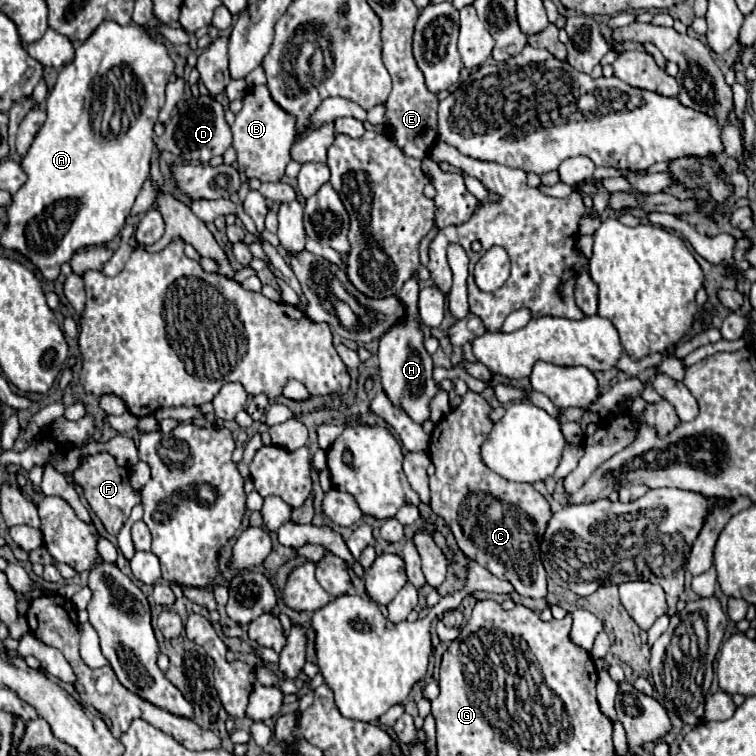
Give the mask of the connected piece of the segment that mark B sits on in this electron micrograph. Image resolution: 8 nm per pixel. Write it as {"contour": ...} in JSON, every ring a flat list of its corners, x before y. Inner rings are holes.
{"contour":[[258,85,252,87,244,97,244,107,232,125,232,137,232,147,238,155,238,167,248,179,256,177,260,181,280,181,290,161,290,147,296,143,300,133,296,131,296,117,272,101,266,85]]}

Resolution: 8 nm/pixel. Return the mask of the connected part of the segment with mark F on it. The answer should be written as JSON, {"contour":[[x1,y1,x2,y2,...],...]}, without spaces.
{"contour":[[98,453,98,455,90,455,74,471,74,477,76,477,76,485,80,485,86,501,90,503,92,511,104,523,106,531,110,535,118,535,118,531,128,521,132,507,136,503,140,503,140,493,134,491,132,485,130,485,130,471,126,467,120,467,110,453]]}

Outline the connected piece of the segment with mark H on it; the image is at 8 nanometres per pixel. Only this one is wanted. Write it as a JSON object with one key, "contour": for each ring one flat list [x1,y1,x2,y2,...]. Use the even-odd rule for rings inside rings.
{"contour":[[414,275,410,281,404,283,402,291,398,293,400,301,408,309,408,315,402,323,394,325,388,333,384,333,384,337,380,339,378,359,380,359,382,387,384,387,384,393,388,395,388,399,392,401,392,405,404,409,408,413,408,417,412,417,412,421,422,425,430,417,430,401,440,391,440,385,432,379,432,369,434,369,432,357,426,353,424,337,422,337,422,331,418,329,418,307,416,307,418,291,420,291,418,275]]}

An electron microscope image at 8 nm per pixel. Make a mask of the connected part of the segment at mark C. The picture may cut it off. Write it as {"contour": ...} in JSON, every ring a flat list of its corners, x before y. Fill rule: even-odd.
{"contour":[[468,391,462,397,462,403,450,411,432,431,430,435,430,459,436,467,436,473,430,477,430,491,432,491,432,501,430,507,436,515,440,515,448,527,452,529,456,543,460,551,478,561,484,569,488,569,494,577,506,579,512,583,516,593,522,597,534,597,542,599,546,597,546,571,540,561,540,529,546,529,546,523,550,521,550,505,548,501,528,483,514,483,498,473,490,471,482,459,480,459,480,445,486,441,492,421,488,419,490,405,478,395]]}

